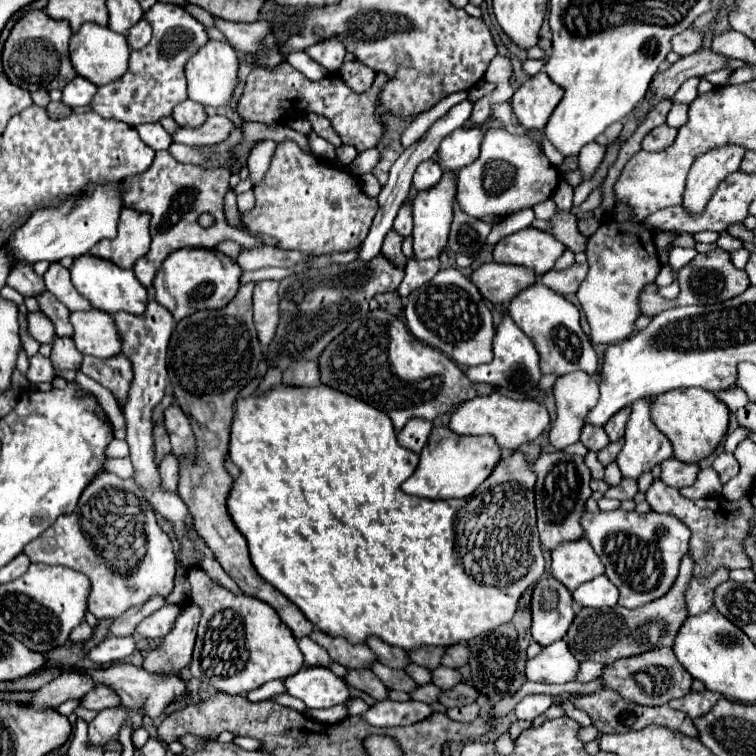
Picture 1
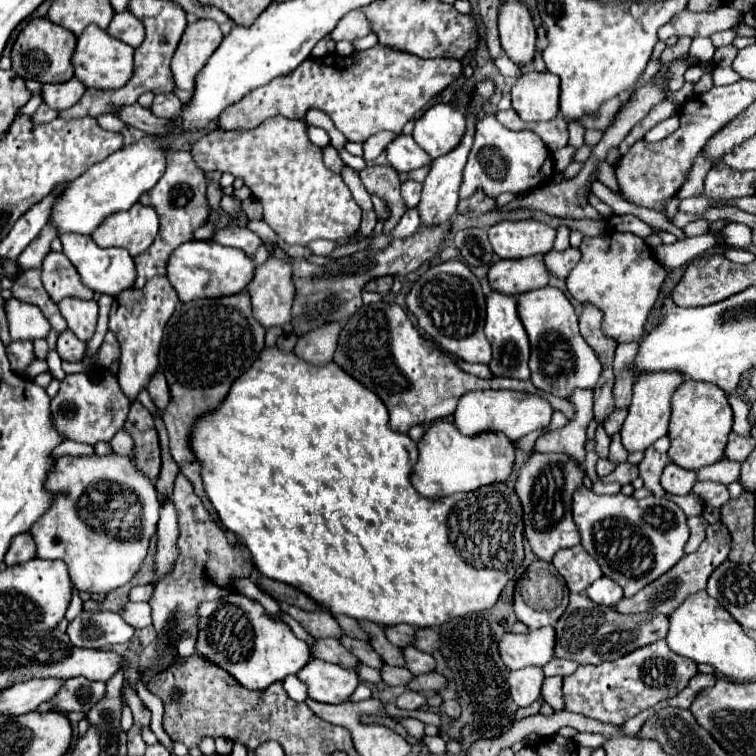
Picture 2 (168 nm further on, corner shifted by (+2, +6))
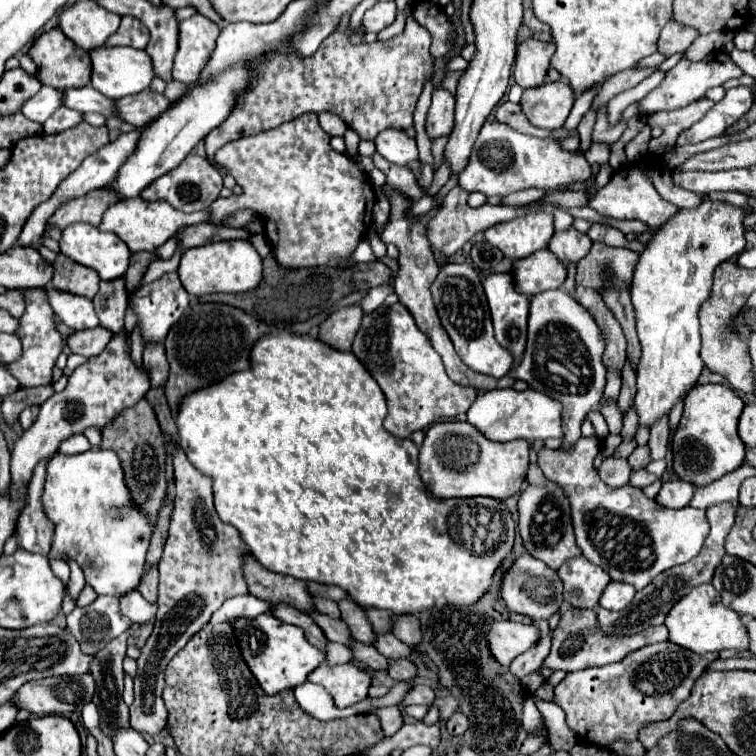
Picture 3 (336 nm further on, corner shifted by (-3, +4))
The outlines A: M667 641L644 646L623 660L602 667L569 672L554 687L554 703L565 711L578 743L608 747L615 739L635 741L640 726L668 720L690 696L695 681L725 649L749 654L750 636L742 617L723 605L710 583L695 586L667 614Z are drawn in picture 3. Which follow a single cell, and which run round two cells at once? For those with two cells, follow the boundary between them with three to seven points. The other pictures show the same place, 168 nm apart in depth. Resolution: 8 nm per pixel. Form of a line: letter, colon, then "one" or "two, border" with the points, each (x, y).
A: two, border (668, 640), (699, 654), (705, 652), (717, 653)

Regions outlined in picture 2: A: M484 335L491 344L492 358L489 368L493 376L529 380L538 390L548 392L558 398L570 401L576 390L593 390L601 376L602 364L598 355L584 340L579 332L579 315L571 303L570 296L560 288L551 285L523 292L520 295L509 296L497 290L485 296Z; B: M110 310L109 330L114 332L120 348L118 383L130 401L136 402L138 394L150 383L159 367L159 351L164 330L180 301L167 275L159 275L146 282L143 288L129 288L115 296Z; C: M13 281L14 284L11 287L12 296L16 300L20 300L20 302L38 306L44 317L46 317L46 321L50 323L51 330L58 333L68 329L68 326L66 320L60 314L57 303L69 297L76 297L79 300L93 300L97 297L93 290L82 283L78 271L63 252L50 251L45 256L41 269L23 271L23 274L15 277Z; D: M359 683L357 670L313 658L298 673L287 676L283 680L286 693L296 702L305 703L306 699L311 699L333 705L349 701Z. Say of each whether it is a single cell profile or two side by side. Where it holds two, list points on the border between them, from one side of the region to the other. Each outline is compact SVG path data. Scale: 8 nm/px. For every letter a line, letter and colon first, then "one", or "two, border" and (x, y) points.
A: two, border (517, 297), (517, 313), (527, 333), (529, 344), (529, 358), (527, 361), (529, 378)
B: one
C: two, border (41, 269), (40, 279), (43, 287), (49, 297), (56, 303)
D: two, border (296, 674), (307, 687), (309, 698)

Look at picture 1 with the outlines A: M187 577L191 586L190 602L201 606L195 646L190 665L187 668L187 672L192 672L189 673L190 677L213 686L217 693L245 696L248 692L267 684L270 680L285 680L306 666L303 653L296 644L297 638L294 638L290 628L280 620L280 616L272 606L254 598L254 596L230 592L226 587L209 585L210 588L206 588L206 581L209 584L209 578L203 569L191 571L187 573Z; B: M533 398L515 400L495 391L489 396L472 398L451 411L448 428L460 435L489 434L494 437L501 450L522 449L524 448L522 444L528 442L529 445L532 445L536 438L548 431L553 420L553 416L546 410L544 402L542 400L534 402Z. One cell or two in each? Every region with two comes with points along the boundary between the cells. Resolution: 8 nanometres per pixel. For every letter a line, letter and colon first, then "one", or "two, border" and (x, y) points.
A: one
B: one

